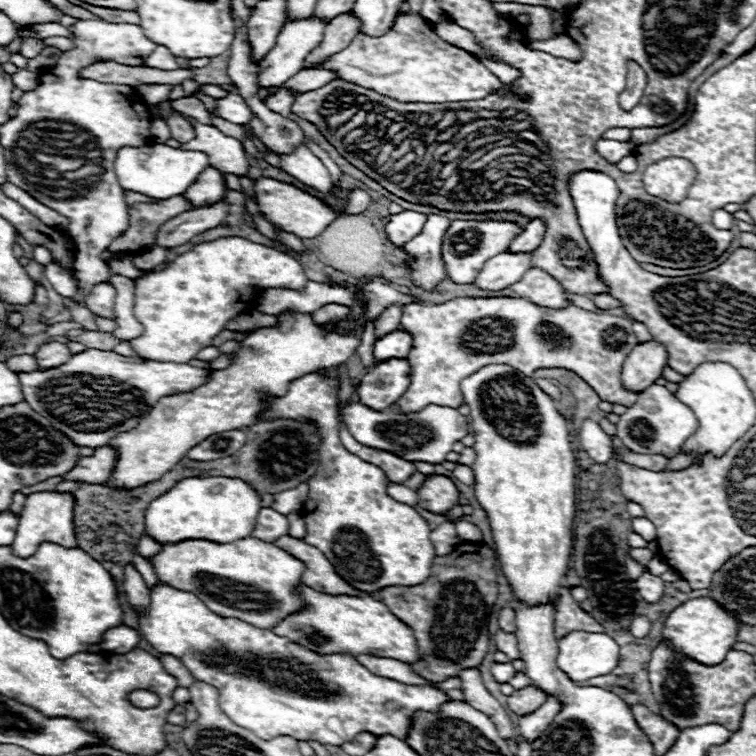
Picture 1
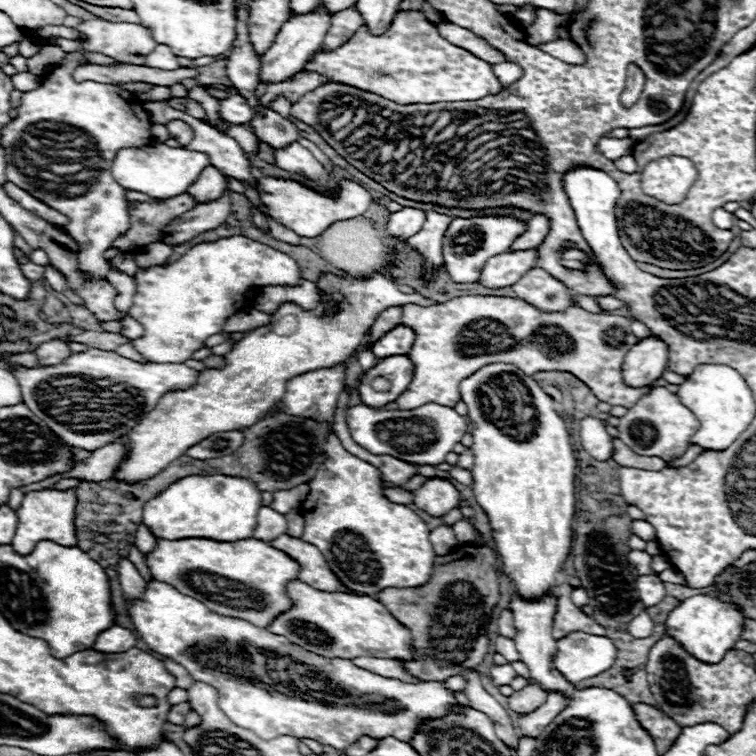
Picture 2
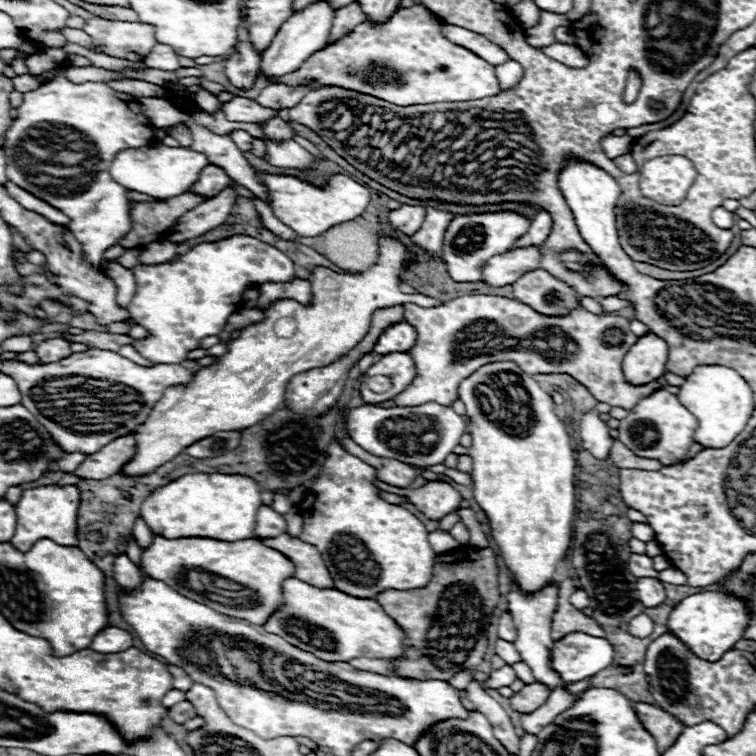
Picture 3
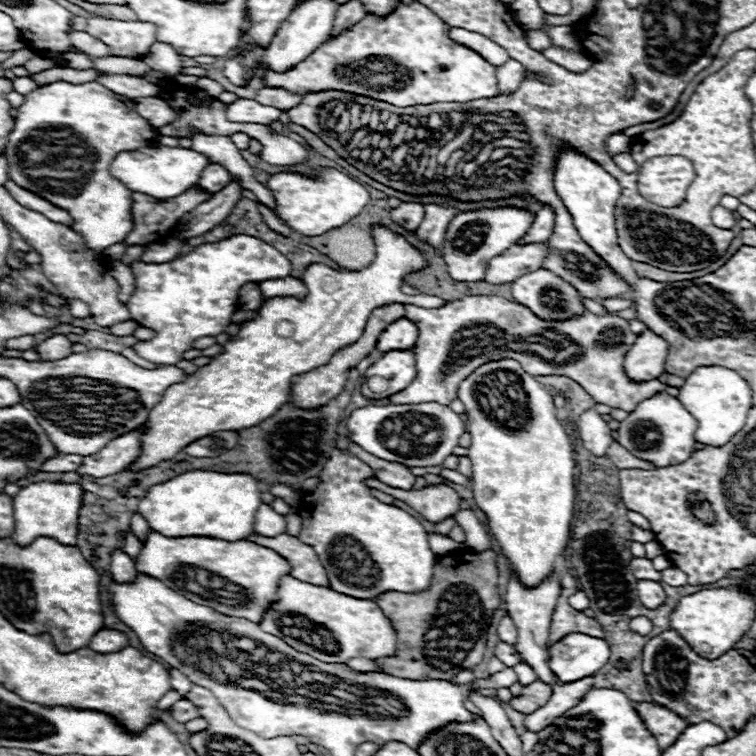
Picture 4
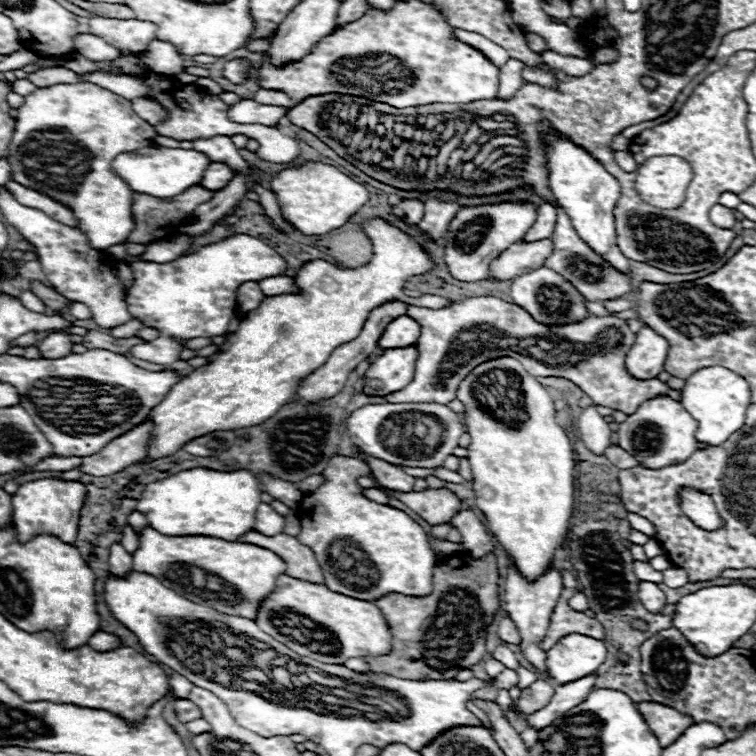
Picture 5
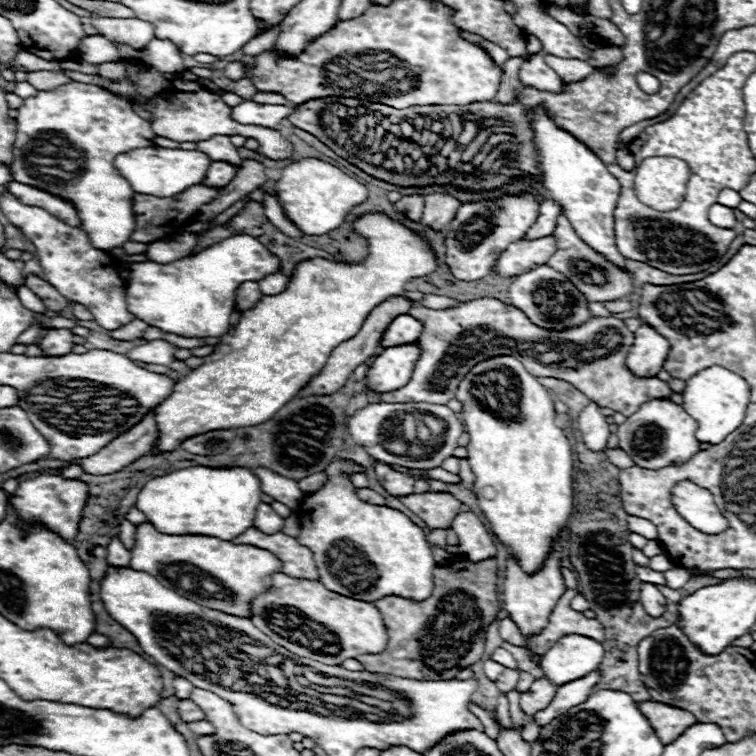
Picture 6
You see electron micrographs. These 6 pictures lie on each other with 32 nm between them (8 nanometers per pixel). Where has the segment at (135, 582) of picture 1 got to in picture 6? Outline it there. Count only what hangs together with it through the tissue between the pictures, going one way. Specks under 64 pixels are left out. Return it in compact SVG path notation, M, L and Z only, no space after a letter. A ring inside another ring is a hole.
M120 538L108 542L108 564L112 566L130 566L130 552L124 548Z

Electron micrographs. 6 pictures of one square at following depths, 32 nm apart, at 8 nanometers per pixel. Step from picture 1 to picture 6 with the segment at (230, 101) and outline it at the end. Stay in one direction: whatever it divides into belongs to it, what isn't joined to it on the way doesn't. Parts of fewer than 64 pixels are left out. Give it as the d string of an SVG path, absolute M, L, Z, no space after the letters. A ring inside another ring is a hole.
M244 100L242 104L232 108L232 118L240 124L252 124L252 126L266 126L272 130L278 130L280 122L288 118L296 108L286 104L256 104L252 100Z

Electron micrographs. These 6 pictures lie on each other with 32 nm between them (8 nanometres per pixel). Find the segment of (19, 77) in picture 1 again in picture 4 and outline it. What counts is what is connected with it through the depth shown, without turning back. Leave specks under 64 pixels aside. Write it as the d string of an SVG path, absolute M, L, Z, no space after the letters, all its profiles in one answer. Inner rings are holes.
M24 76L24 78L14 78L14 90L18 92L18 94L28 94L28 92L34 92L38 86L28 78L28 76Z

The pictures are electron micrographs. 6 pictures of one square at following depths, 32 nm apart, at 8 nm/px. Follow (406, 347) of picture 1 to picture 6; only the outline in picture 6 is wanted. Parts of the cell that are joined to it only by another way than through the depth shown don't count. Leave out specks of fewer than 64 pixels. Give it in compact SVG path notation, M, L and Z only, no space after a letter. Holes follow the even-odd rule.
M402 314L390 322L390 326L384 332L382 346L398 346L398 344L410 344L416 342L422 332L422 324L412 318L410 314Z

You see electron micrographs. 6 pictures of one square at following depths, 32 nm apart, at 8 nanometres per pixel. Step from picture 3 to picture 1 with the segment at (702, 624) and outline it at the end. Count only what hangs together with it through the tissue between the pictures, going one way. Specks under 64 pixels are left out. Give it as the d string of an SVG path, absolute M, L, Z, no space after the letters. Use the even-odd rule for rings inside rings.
M692 598L686 600L682 606L670 612L668 620L664 622L662 638L668 638L678 650L692 656L700 664L720 664L728 650L736 644L738 636L738 620L734 612L720 608L712 598Z

